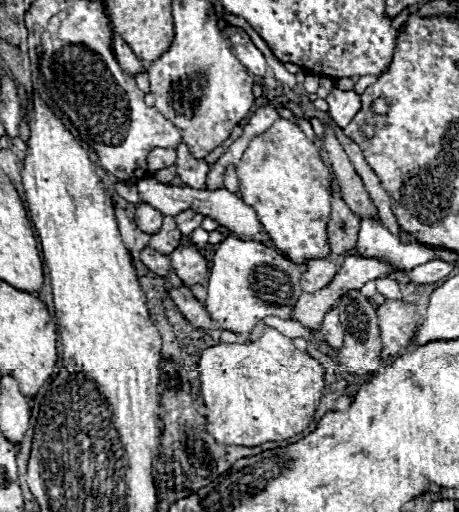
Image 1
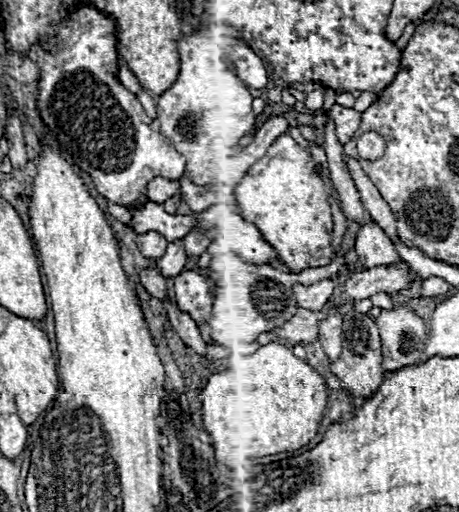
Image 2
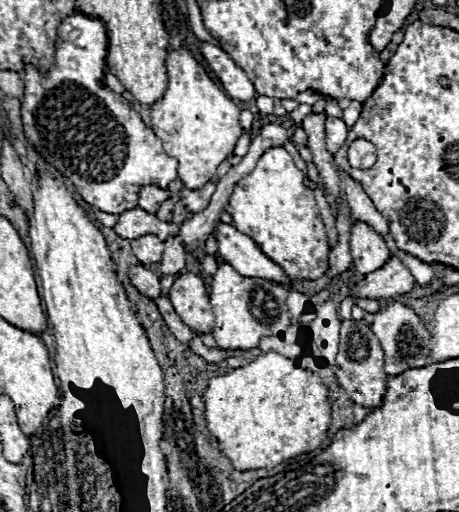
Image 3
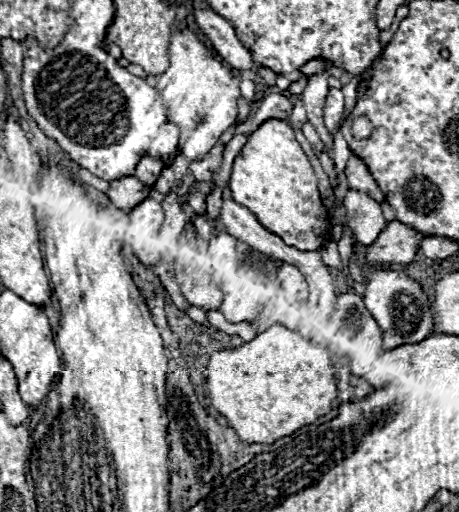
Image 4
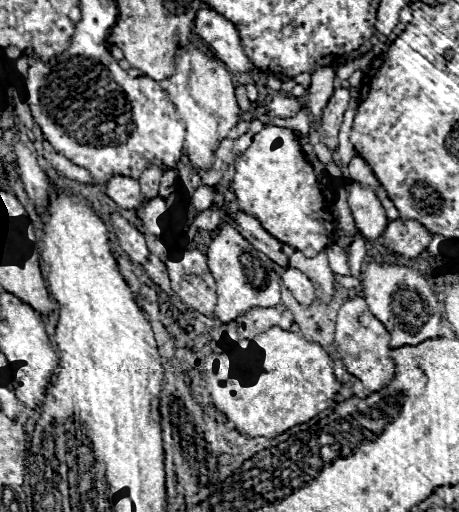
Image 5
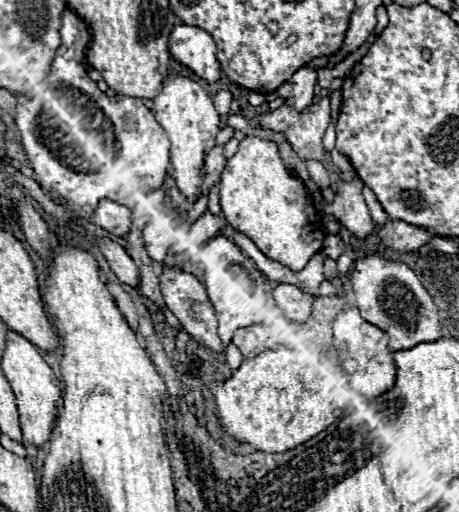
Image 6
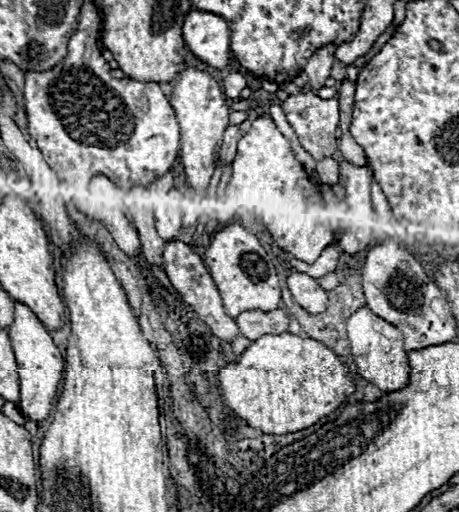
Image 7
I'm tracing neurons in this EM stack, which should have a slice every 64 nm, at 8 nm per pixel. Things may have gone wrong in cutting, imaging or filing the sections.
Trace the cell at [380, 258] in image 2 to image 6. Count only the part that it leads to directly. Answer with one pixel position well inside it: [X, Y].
[350, 208]

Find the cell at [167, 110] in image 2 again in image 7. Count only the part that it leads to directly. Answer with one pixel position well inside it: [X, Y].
[201, 107]

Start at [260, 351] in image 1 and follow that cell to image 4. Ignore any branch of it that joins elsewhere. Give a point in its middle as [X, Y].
[269, 389]

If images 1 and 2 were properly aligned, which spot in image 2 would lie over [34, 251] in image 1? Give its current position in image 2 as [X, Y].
[36, 276]

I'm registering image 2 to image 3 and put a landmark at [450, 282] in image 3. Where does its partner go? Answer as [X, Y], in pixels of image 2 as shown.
[453, 278]

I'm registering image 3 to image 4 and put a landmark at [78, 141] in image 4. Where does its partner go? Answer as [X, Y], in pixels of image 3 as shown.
[78, 176]

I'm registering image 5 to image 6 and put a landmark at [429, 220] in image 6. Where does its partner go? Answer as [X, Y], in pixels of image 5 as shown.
[441, 219]

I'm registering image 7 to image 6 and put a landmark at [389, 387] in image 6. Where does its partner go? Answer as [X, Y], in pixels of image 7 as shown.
[397, 384]

